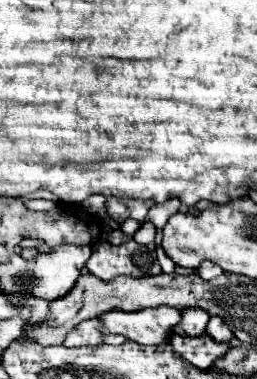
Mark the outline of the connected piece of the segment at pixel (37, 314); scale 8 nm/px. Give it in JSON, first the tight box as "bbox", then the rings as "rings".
{"bbox":[24,298,48,330],"rings":[[[30,298],[30,300],[26,300],[26,302],[30,302],[30,306],[32,306],[32,316],[30,316],[30,320],[28,320],[28,324],[26,324],[26,328],[24,330],[28,330],[32,324],[36,324],[36,322],[40,322],[42,318],[46,318],[46,314],[48,314],[48,302],[42,302],[40,298]]]}

